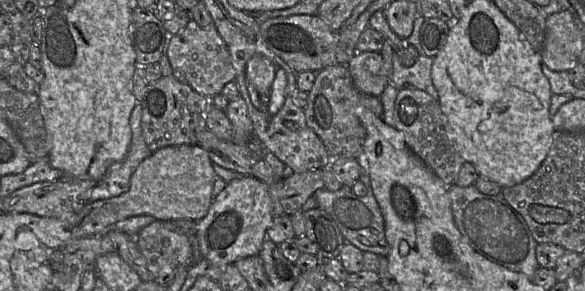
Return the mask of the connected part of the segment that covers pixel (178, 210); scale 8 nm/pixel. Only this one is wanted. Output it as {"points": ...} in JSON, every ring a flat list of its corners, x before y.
{"points":[[197,145,163,147,145,158,132,174,130,188,120,196,88,203,90,209,129,209,160,221,204,218,213,201,217,174,209,154]]}

